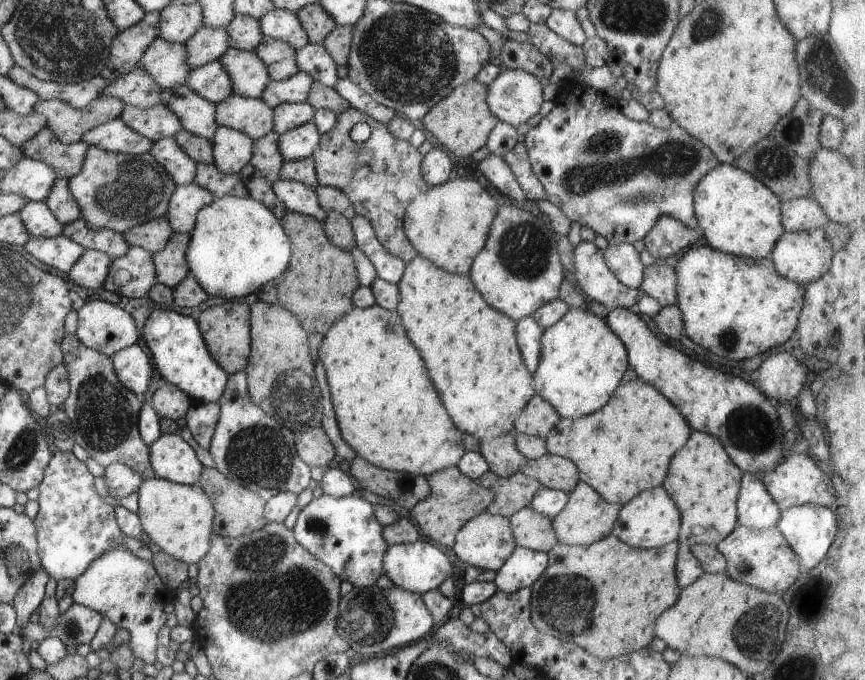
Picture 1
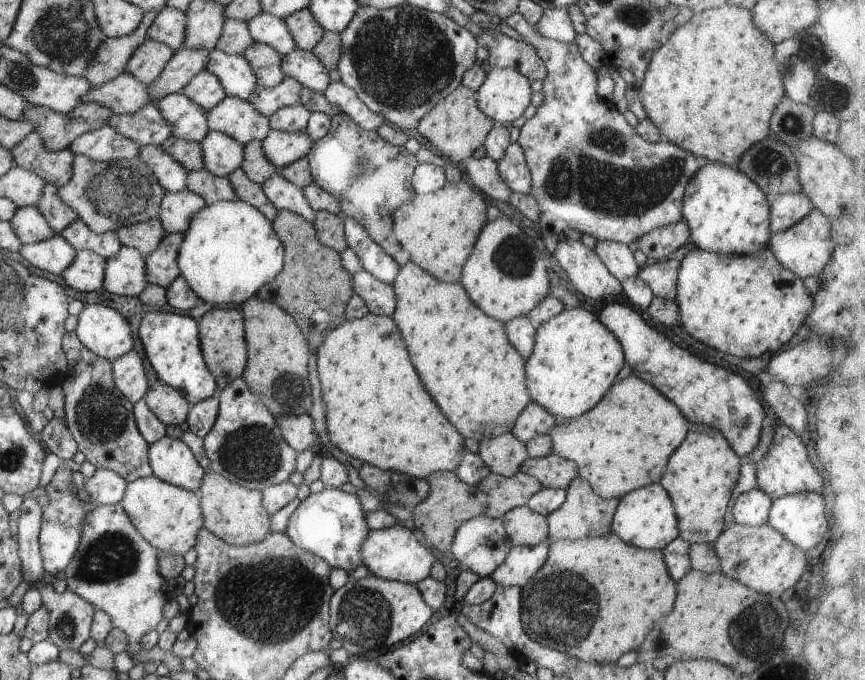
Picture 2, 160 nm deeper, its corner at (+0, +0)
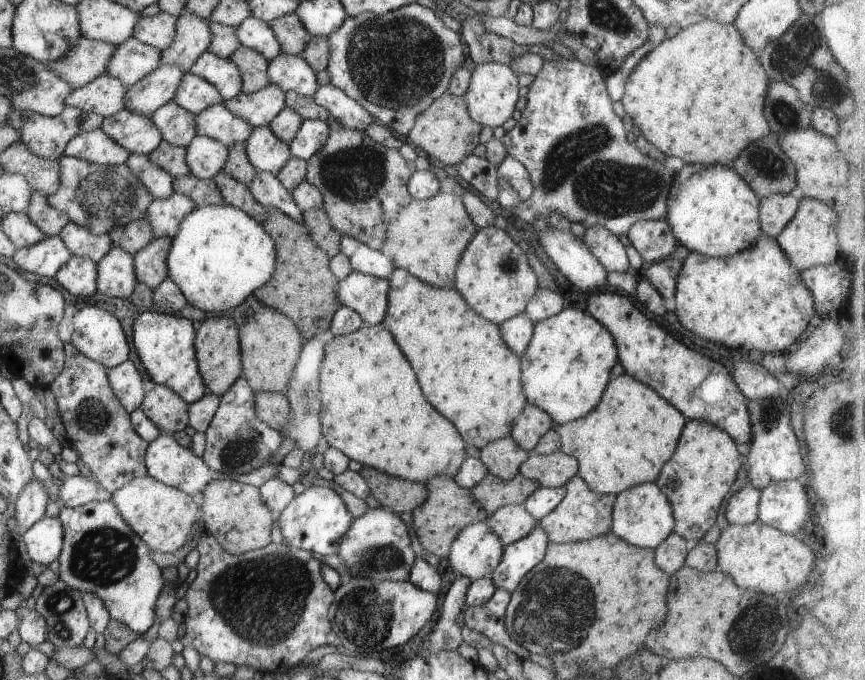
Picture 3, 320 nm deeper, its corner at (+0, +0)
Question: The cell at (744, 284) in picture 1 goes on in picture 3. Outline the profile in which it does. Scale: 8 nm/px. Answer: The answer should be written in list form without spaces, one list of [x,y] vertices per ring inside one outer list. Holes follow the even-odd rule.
[[[762,232],[750,248],[729,257],[714,258],[691,252],[680,269],[674,300],[674,314],[680,324],[696,336],[728,349],[744,348],[765,353],[786,351],[817,313],[812,293],[802,282],[801,271],[781,250],[777,238]]]

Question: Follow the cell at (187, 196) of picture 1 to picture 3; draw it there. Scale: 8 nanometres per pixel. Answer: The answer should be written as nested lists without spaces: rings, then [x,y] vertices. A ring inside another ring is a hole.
[[[174,193],[165,199],[154,199],[148,205],[145,218],[151,225],[154,238],[173,238],[178,232],[182,219],[196,208],[192,199]]]

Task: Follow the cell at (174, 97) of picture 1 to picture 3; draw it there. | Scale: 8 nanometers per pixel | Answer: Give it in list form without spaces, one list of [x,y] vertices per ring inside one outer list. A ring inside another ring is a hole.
[[[172,101],[163,104],[150,116],[163,140],[175,147],[187,147],[196,136],[196,117]]]

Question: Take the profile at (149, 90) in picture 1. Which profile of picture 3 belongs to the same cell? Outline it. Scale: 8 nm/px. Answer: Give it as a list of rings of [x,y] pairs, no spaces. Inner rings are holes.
[[[104,73],[73,90],[65,100],[65,106],[106,118],[125,108],[123,94],[127,88],[117,78]]]

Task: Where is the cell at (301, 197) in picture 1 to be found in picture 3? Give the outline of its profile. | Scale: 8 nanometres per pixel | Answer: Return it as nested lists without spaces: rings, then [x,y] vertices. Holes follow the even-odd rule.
[[[258,171],[248,185],[252,196],[266,208],[277,208],[293,221],[302,223],[303,212],[296,206],[291,192],[268,171]]]

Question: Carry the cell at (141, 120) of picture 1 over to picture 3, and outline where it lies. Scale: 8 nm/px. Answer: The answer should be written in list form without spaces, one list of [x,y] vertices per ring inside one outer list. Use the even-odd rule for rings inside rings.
[[[126,108],[103,118],[101,131],[122,148],[128,149],[131,154],[145,157],[163,141],[161,132],[154,126],[150,117]]]

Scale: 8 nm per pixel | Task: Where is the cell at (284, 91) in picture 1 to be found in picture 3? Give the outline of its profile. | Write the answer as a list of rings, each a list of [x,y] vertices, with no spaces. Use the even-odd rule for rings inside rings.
[[[268,85],[255,93],[240,92],[223,105],[253,127],[267,125],[285,108],[285,90]]]

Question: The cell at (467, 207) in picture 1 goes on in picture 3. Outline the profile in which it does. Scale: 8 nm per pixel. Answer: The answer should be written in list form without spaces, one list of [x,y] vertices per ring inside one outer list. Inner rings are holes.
[[[450,191],[438,193],[426,200],[412,199],[398,207],[397,213],[384,228],[384,242],[392,244],[392,262],[396,269],[402,269],[418,280],[434,288],[452,289],[455,272],[461,254],[477,227],[468,215],[462,198]]]

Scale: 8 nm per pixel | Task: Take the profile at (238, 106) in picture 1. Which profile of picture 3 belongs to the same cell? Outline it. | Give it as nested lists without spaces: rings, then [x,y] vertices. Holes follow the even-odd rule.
[[[223,104],[209,106],[195,117],[198,135],[217,140],[227,147],[244,143],[254,128],[248,121],[230,112]]]

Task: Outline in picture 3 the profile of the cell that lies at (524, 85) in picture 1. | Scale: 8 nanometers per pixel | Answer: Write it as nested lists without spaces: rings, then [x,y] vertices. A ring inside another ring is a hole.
[[[492,61],[472,66],[472,76],[469,80],[468,90],[463,94],[469,115],[483,127],[498,128],[512,117],[516,108],[520,87],[518,77],[508,65]]]

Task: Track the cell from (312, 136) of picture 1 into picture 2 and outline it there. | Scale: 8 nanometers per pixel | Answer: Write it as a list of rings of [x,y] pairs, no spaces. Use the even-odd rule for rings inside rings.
[[[272,129],[261,140],[262,152],[276,168],[284,168],[299,158],[306,157],[314,142],[304,132],[280,132]]]

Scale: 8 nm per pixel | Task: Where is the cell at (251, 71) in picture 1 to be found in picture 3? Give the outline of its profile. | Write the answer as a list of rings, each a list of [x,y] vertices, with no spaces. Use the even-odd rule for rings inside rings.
[[[204,51],[189,72],[216,87],[225,101],[241,92],[242,77],[239,68],[230,59],[220,58],[210,51]]]

